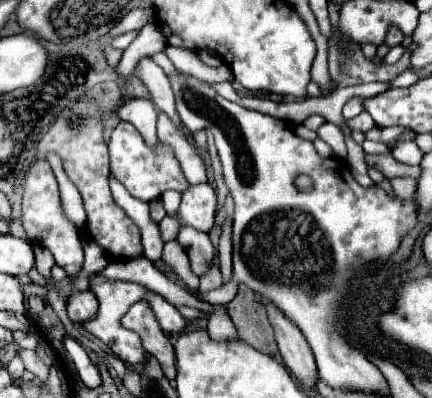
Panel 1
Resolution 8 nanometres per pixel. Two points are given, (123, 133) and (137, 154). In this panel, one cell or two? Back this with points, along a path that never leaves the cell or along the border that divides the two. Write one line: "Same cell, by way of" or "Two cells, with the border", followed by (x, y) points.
Same cell, by way of (132, 143)

